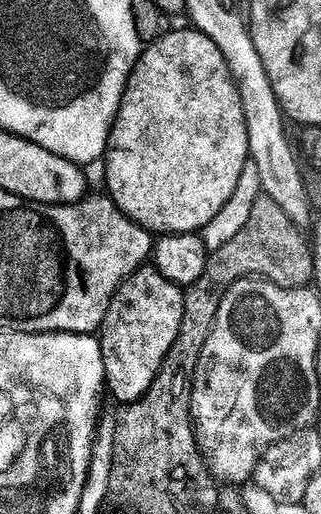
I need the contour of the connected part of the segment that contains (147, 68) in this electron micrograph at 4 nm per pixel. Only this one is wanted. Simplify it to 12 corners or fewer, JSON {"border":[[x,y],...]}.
{"border":[[146,48],[103,158],[153,235],[211,223],[251,158],[223,52]]}

